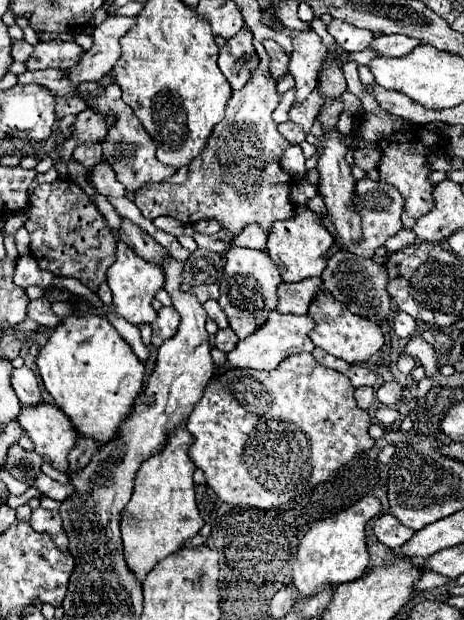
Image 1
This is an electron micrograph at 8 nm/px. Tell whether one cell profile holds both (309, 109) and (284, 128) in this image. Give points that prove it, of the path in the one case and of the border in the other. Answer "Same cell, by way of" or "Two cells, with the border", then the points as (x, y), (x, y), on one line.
Two cells, with the border (288, 120), (294, 121), (295, 123), (302, 125), (306, 134)

